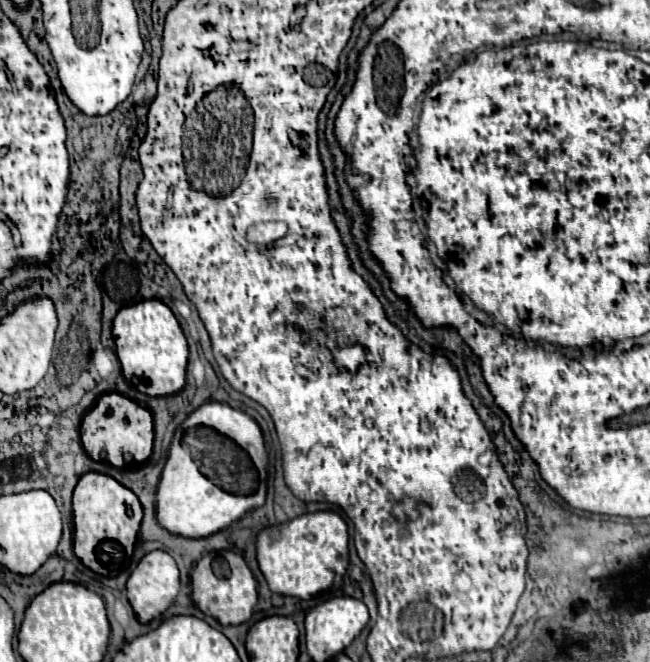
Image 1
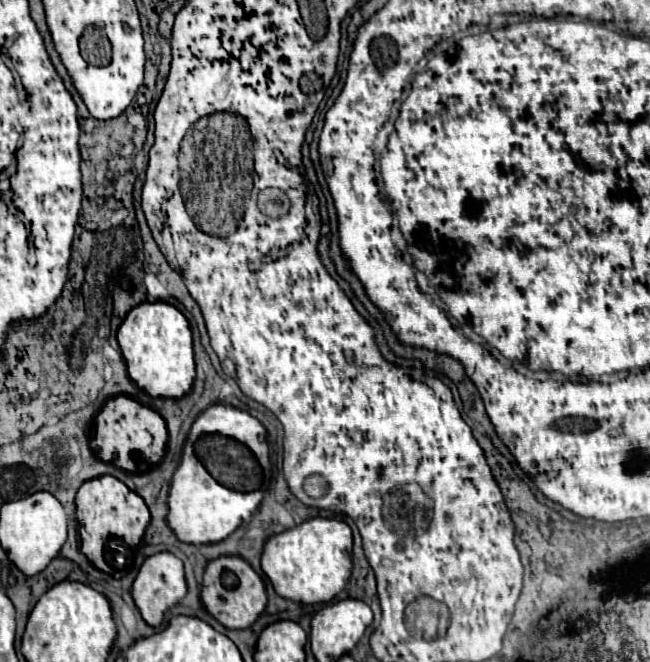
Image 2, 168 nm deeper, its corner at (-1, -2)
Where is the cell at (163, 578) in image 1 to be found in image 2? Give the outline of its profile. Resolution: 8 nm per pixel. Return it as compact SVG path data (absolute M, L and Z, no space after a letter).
M159 552L159 554L149 556L143 562L143 566L133 582L133 588L131 588L131 596L135 600L135 606L139 608L143 620L149 626L159 626L165 610L171 608L173 604L177 604L185 596L185 592L187 592L187 582L185 582L183 562L177 556L173 556L171 552Z

